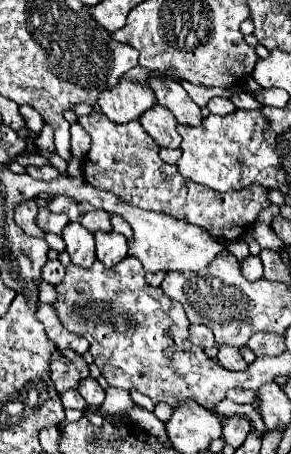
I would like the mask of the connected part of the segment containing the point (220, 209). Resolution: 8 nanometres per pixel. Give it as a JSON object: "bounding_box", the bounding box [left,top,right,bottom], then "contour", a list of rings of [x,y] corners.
{"bounding_box":[78,112,272,242],"contour":[[[92,112],[78,118],[78,124],[92,138],[90,152],[86,154],[82,164],[86,182],[92,184],[96,190],[106,190],[120,196],[130,206],[174,216],[178,220],[200,226],[214,238],[224,238],[226,242],[242,238],[248,226],[258,220],[260,212],[272,206],[268,200],[268,190],[264,186],[246,186],[238,192],[232,190],[226,194],[218,194],[208,186],[196,184],[194,180],[182,176],[178,166],[166,164],[158,156],[156,142],[142,130],[136,120],[114,124],[104,114]]]}

